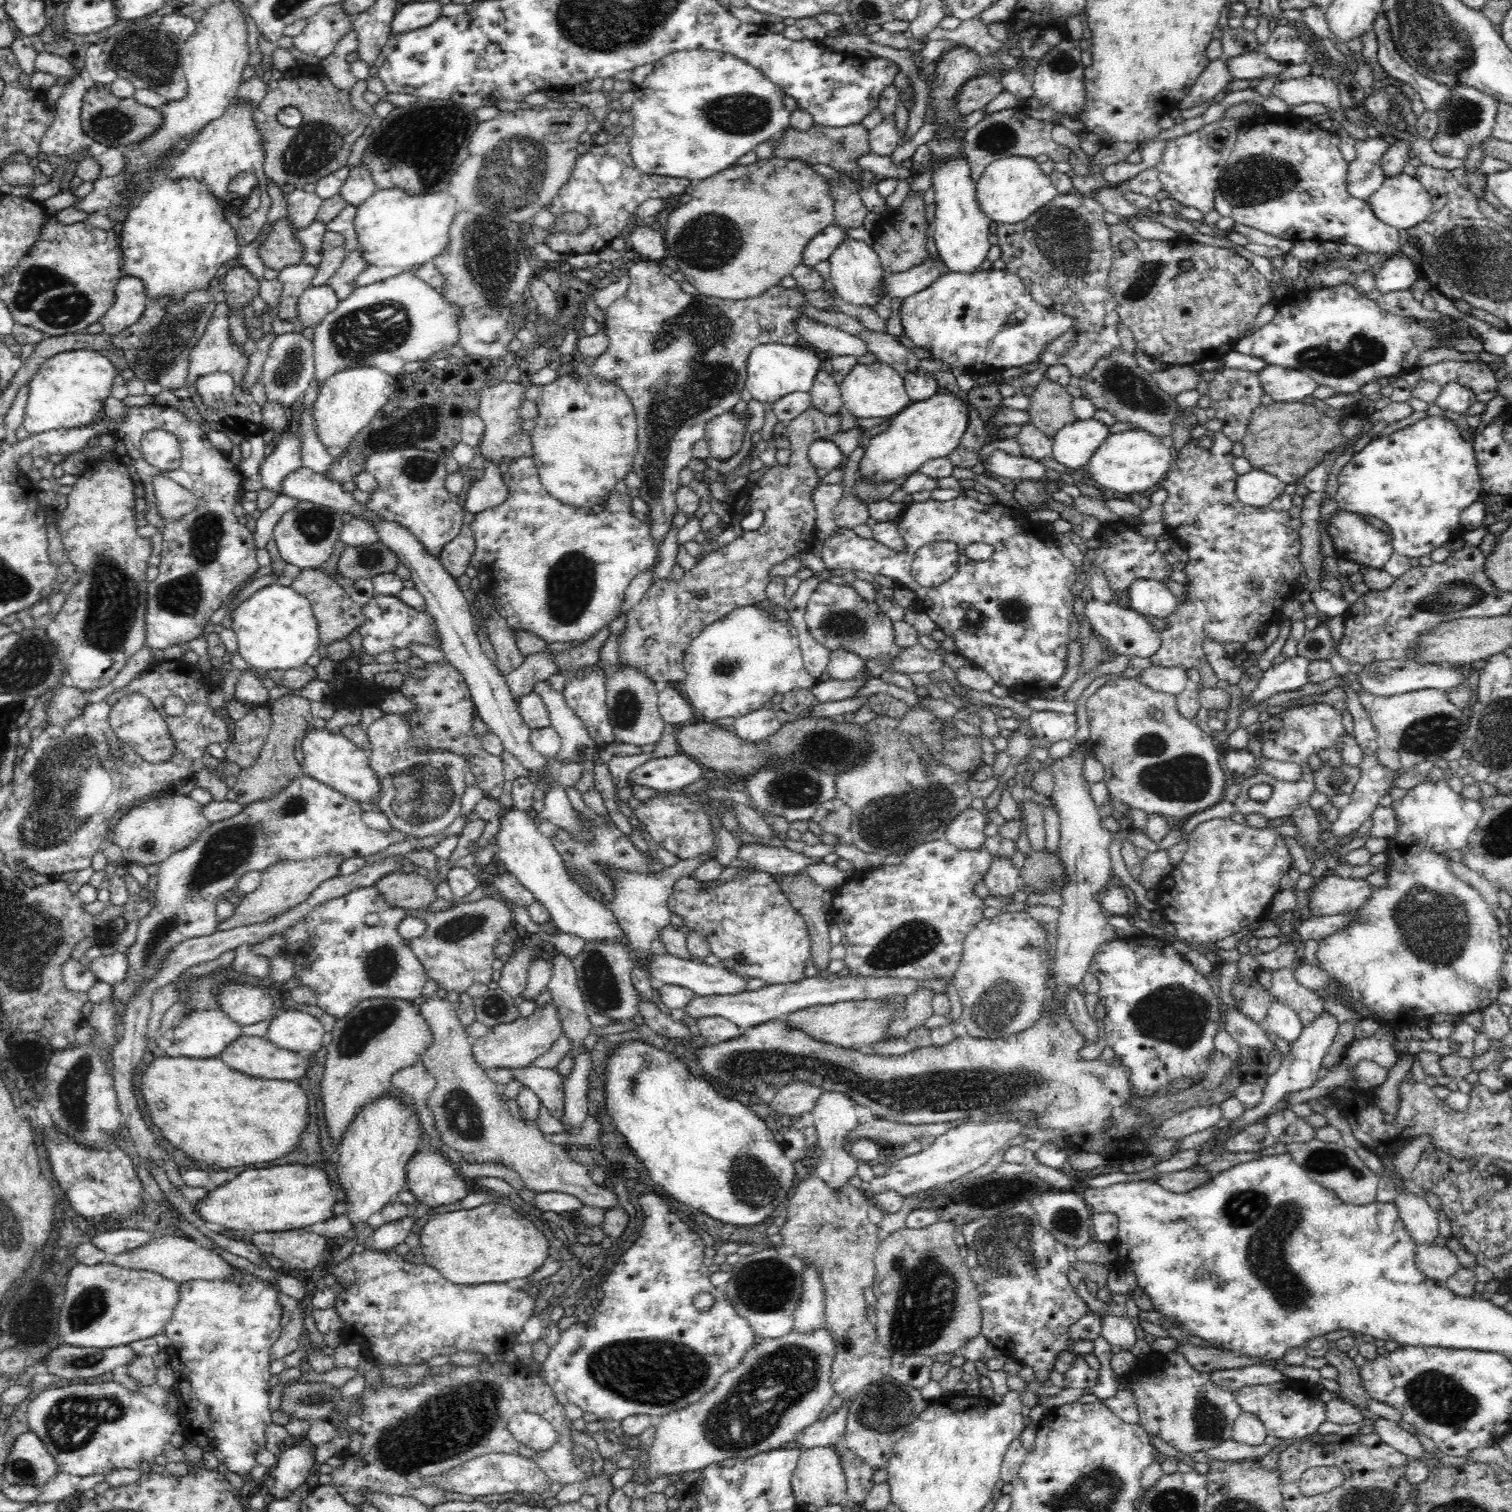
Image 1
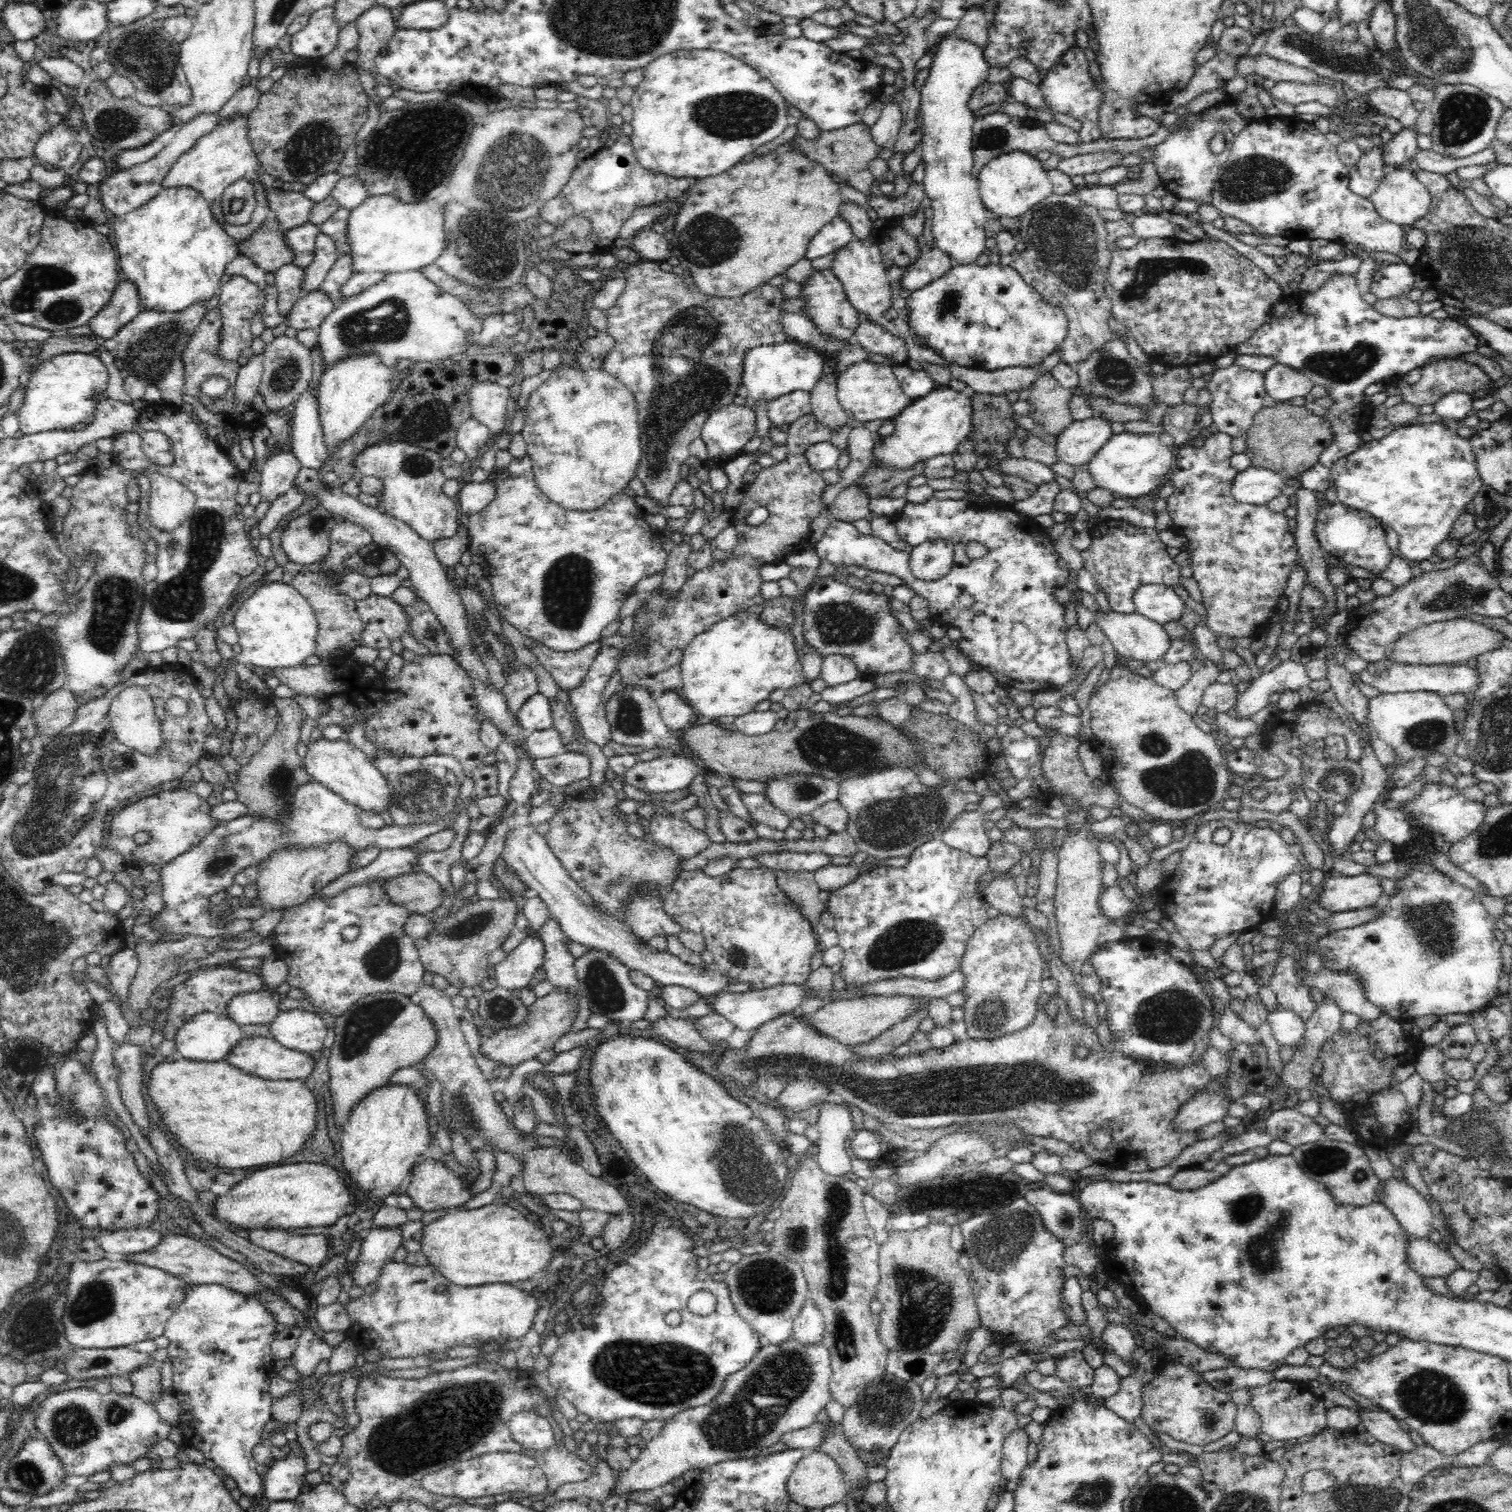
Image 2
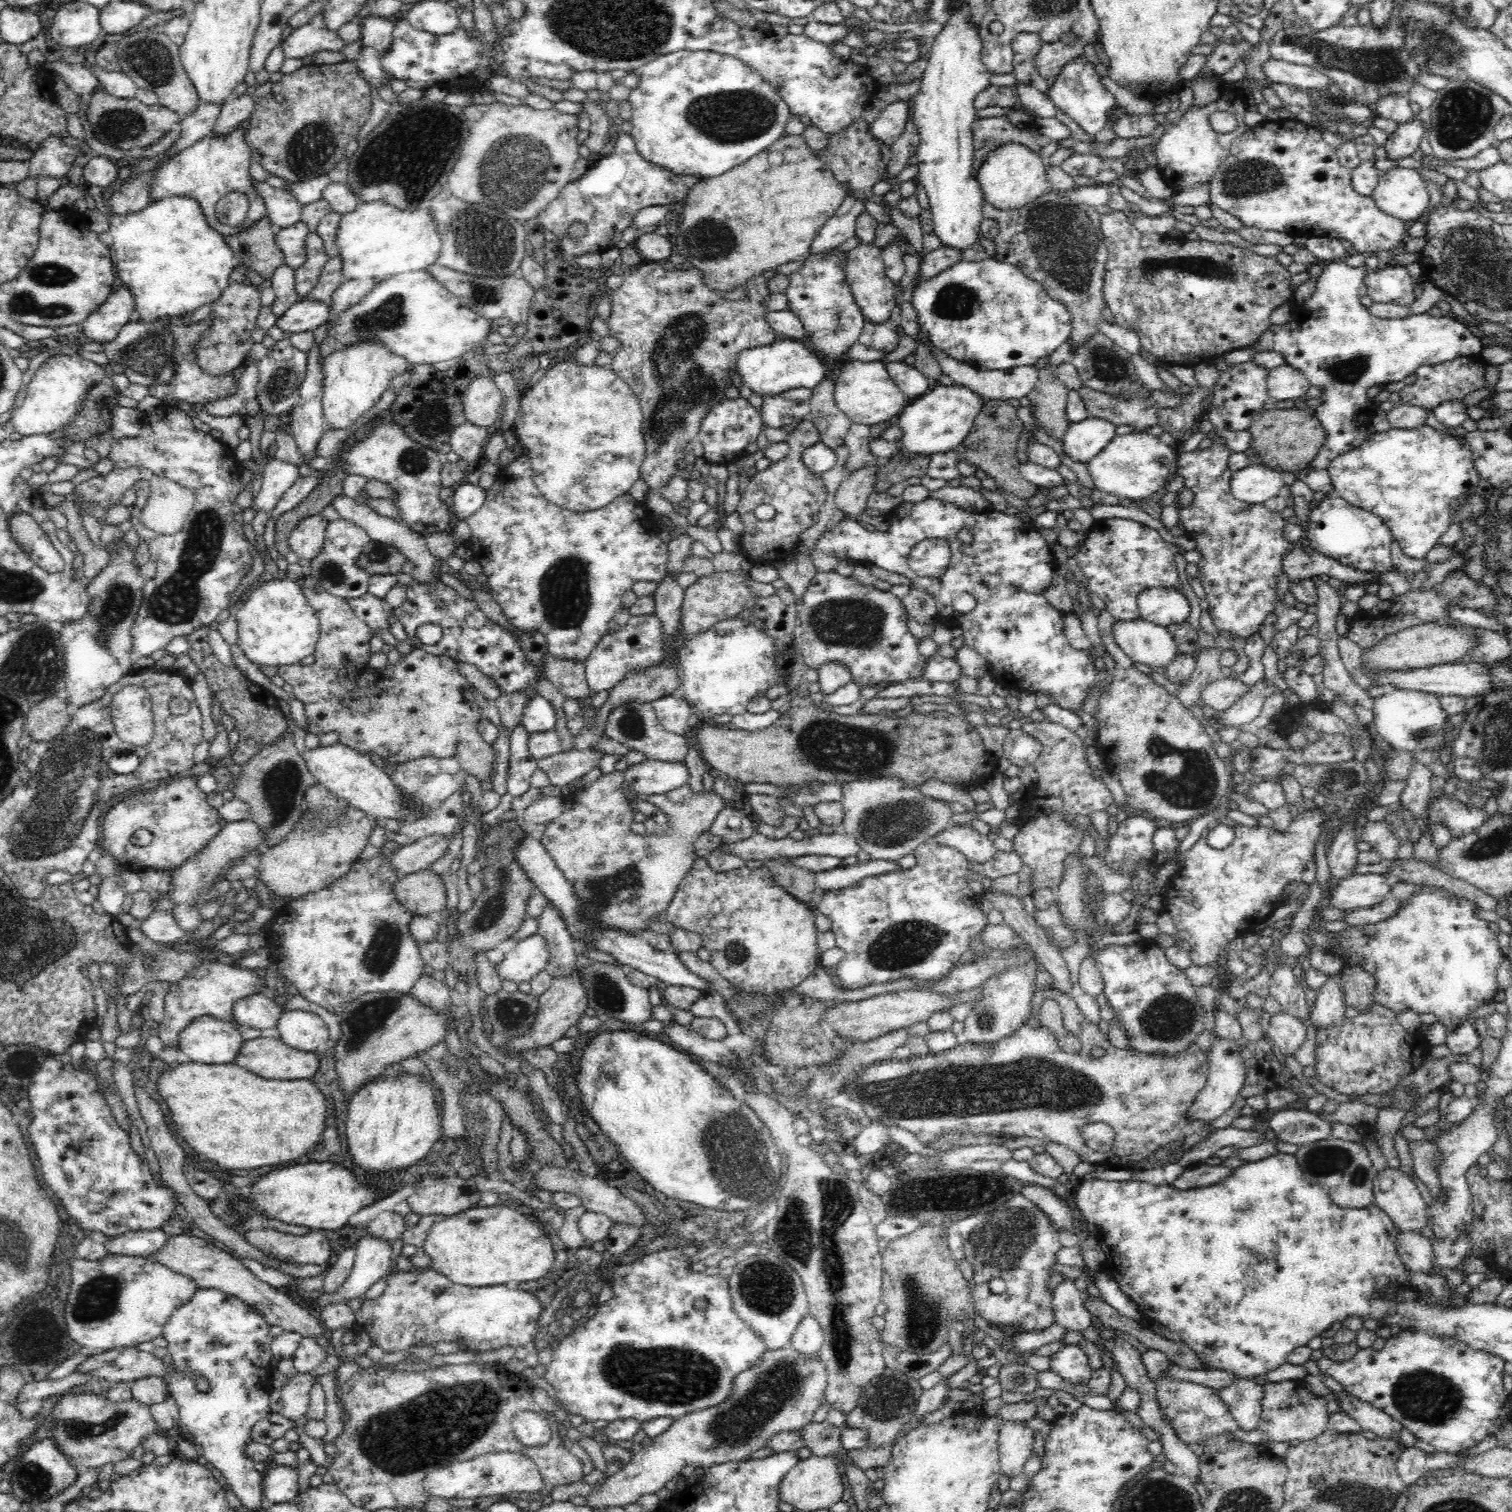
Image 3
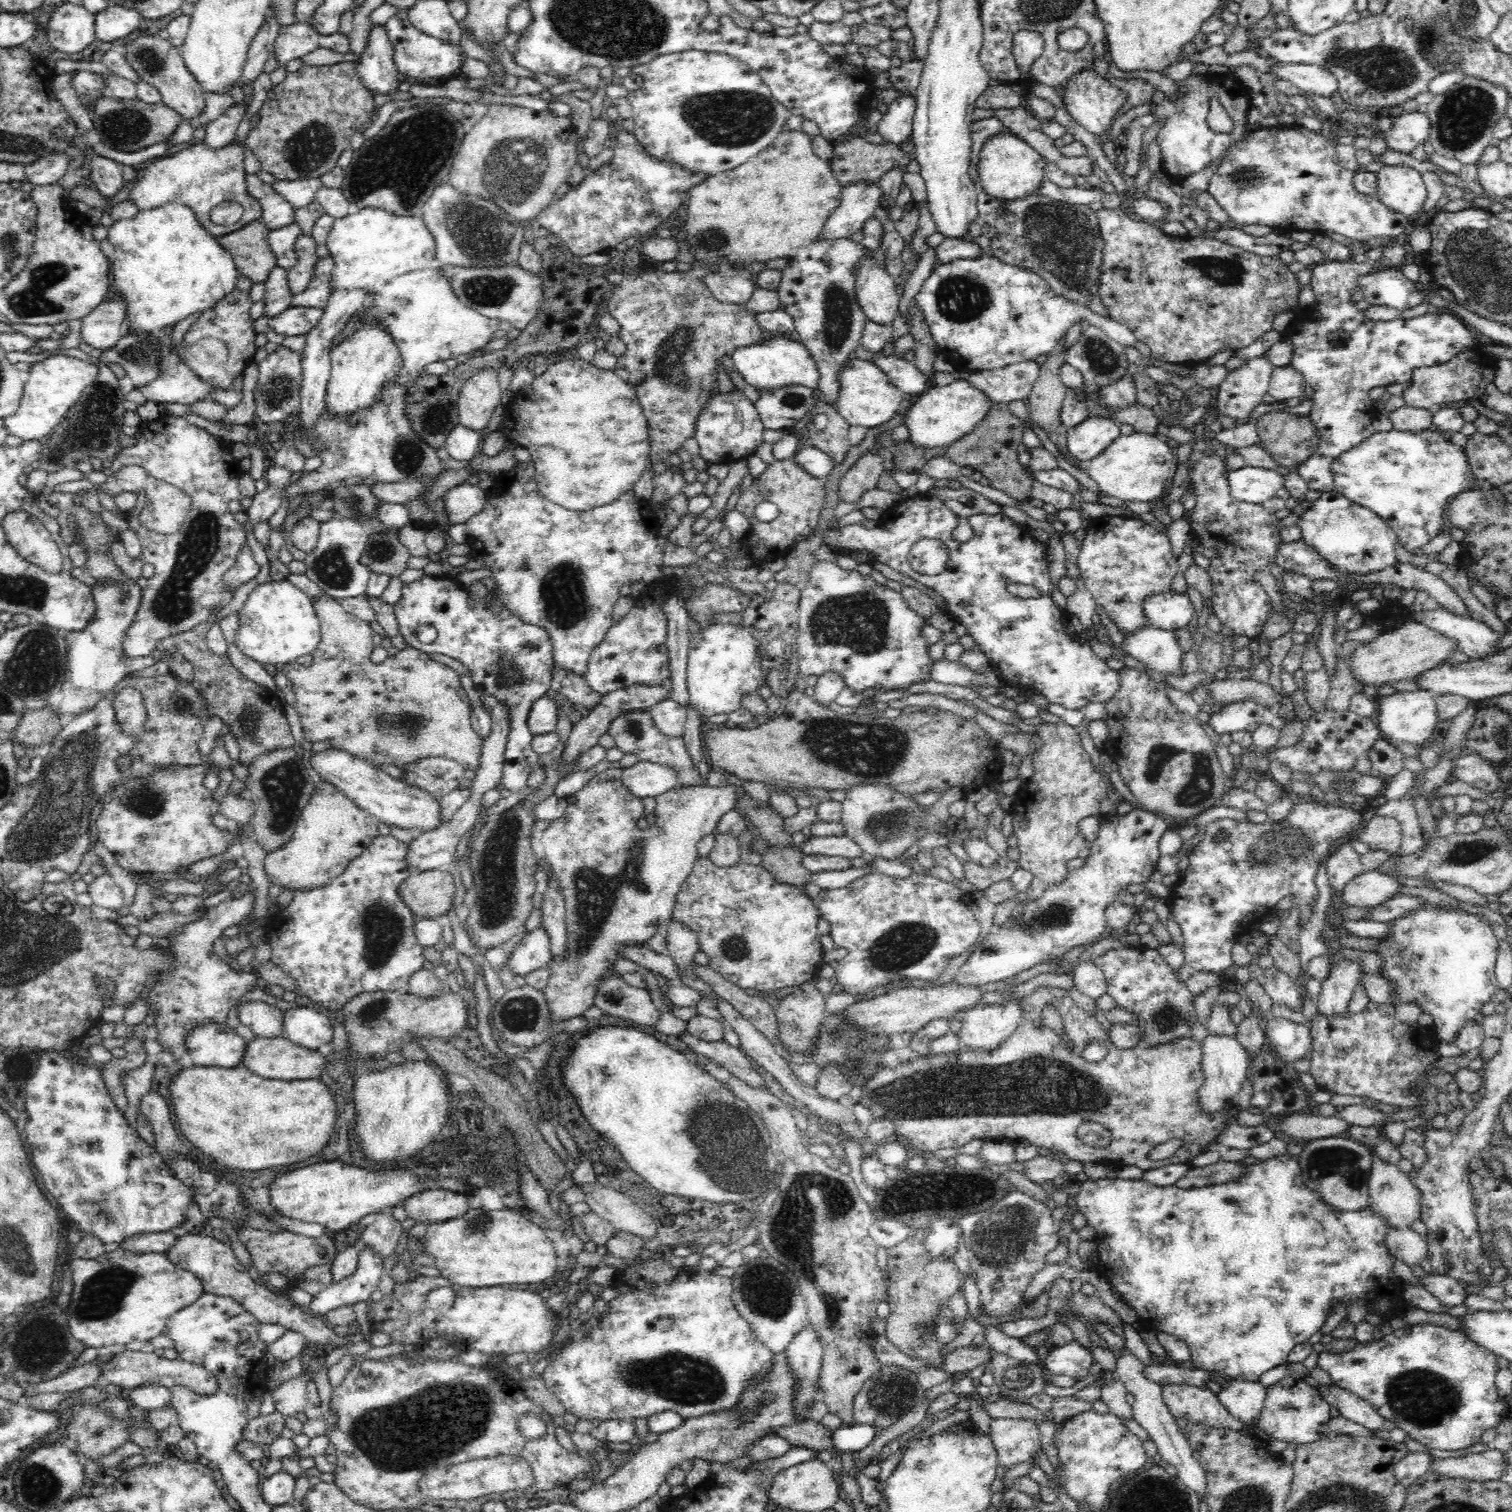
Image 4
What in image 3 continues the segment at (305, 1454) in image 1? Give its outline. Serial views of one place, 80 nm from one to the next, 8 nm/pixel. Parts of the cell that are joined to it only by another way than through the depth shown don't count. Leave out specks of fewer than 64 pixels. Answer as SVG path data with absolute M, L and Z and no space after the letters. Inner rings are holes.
M277 1465L276 1468L268 1470L263 1480L263 1496L273 1504L294 1502L299 1494L298 1480L300 1480L298 1468Z

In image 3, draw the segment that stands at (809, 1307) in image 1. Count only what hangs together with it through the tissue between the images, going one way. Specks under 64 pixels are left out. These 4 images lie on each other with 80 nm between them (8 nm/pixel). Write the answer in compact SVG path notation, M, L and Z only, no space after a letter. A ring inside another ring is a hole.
M809 1312L799 1322L790 1340L789 1346L802 1353L806 1359L818 1357L819 1350L823 1343L823 1332L816 1317Z

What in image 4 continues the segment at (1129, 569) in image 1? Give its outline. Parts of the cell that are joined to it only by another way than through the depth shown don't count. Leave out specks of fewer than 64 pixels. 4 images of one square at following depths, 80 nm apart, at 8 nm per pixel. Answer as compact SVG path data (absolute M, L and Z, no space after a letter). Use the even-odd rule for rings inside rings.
M1106 516L1092 519L1077 557L1080 576L1110 620L1124 633L1150 625L1143 611L1144 600L1172 591L1178 559L1172 555L1170 539L1154 526L1132 517Z

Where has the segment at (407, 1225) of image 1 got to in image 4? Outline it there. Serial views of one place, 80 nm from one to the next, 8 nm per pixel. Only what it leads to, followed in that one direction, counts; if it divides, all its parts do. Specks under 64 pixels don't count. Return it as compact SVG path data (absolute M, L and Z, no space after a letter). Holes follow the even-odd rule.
M359 1245L359 1248L356 1270L340 1282L331 1283L315 1294L306 1307L308 1313L322 1317L339 1306L352 1307L357 1302L371 1301L371 1294L382 1278L384 1265L382 1257L378 1257L374 1249L366 1245Z

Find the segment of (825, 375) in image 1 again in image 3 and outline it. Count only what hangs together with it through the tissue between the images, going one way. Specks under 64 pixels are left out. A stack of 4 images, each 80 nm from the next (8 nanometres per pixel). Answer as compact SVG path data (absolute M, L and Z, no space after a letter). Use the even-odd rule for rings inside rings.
M826 375L812 392L811 411L804 419L812 420L816 431L820 432L820 441L836 452L845 445L845 436L853 422L836 404L835 381L830 376Z

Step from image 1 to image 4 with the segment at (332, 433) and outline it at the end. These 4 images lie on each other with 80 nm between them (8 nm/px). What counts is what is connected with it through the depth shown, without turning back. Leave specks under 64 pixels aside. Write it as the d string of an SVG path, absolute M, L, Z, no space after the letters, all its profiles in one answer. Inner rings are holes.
M375 320L364 322L360 328L346 337L330 351L331 369L326 387L325 410L338 418L346 418L362 408L370 408L382 386L394 380L402 368L403 360L387 332Z

